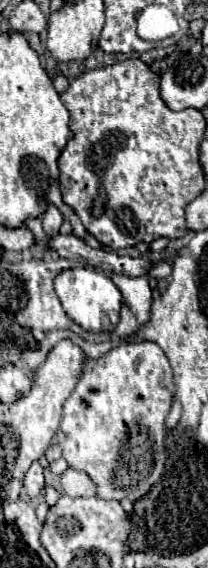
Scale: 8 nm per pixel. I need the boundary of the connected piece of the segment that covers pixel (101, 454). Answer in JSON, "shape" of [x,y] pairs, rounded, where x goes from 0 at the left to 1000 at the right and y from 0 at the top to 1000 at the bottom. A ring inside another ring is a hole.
{"shape":[[[596,602],[423,641],[375,665],[346,697],[308,711],[308,736],[279,754],[279,782],[308,810],[385,831],[413,831],[462,856],[462,873],[500,880],[615,877],[654,884],[769,845],[798,813],[788,739],[837,697],[827,648],[798,623],[740,602]]]}

